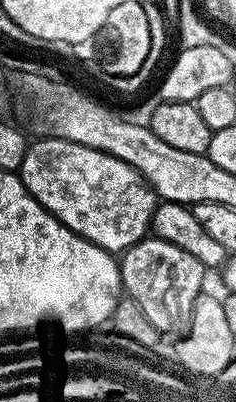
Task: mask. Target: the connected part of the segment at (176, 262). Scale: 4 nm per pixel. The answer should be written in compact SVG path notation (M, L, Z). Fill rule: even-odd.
M148 237L122 252L118 265L126 298L140 306L152 325L164 336L180 337L187 334L194 315L194 303L205 287L203 263L197 261L193 253L185 253L185 249L169 241Z

